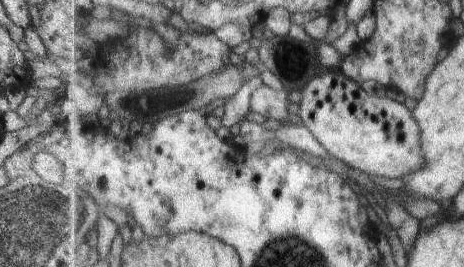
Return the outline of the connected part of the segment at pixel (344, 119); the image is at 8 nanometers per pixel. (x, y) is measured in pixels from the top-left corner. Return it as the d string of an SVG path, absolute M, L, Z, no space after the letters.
M344 72L316 77L303 91L300 115L331 153L350 165L378 177L405 178L426 169L424 129L406 103L370 95L364 85Z

